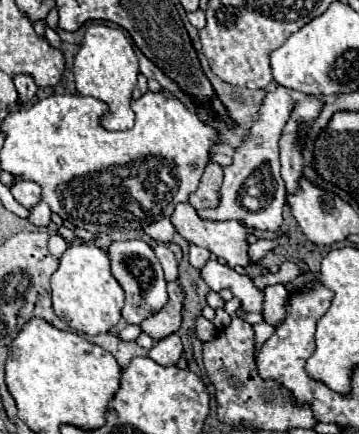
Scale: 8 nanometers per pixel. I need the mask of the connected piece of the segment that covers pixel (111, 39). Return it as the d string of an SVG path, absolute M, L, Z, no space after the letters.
M90 25L84 33L84 41L74 59L74 79L80 95L100 99L108 105L108 113L100 117L100 123L108 131L126 131L134 127L134 111L130 109L132 89L138 77L138 59L134 55L132 41L124 31L108 25Z

